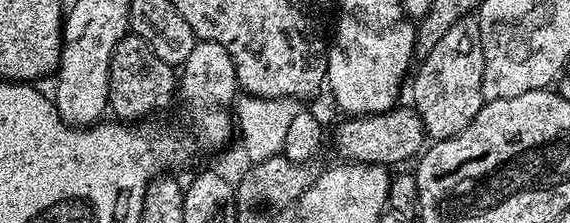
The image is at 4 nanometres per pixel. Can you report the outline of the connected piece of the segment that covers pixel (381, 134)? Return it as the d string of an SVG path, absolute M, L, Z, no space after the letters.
M396 106L382 114L368 114L365 116L351 116L343 118L343 121L335 128L335 133L330 133L329 140L335 143L335 152L339 155L338 159L343 162L352 162L363 164L382 164L386 166L403 166L406 160L414 161L416 157L424 151L425 143L428 139L427 131L423 129L423 124L419 120L418 114L415 113L414 107Z

